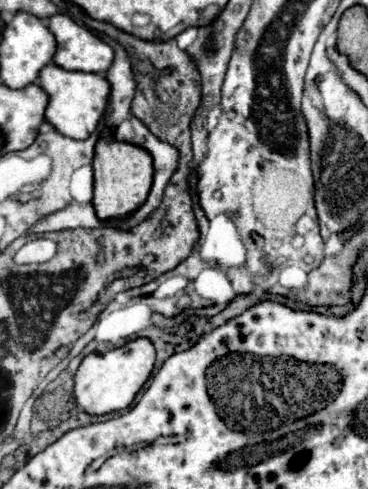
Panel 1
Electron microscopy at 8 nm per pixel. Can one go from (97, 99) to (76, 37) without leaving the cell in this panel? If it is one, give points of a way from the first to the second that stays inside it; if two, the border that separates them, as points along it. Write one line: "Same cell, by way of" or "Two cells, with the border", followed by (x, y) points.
Two cells, with the border (53, 62), (56, 65), (58, 65), (58, 67), (66, 69), (66, 71), (83, 71), (106, 75)

